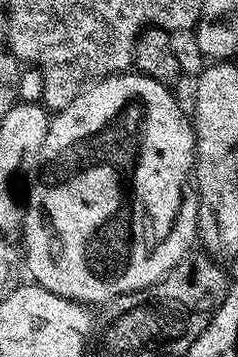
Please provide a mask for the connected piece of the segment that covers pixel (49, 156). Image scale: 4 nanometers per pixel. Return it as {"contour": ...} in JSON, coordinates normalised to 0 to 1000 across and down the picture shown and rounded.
{"contour":[[[546,196],[487,213],[378,235],[357,255],[298,286],[269,308],[210,333],[197,387],[181,387],[181,409],[151,417],[155,473],[122,504],[122,571],[101,574],[105,622],[97,630],[97,739],[130,770],[134,793],[214,812],[214,824],[248,824],[286,840],[319,840],[361,857],[437,854],[492,829],[538,818],[580,818],[651,790],[668,790],[739,739],[815,703],[828,647],[828,518],[819,513],[819,451],[828,443],[828,389],[811,381],[798,328],[761,305],[761,291],[723,269],[697,238],[651,230],[630,213],[601,213]]]}

